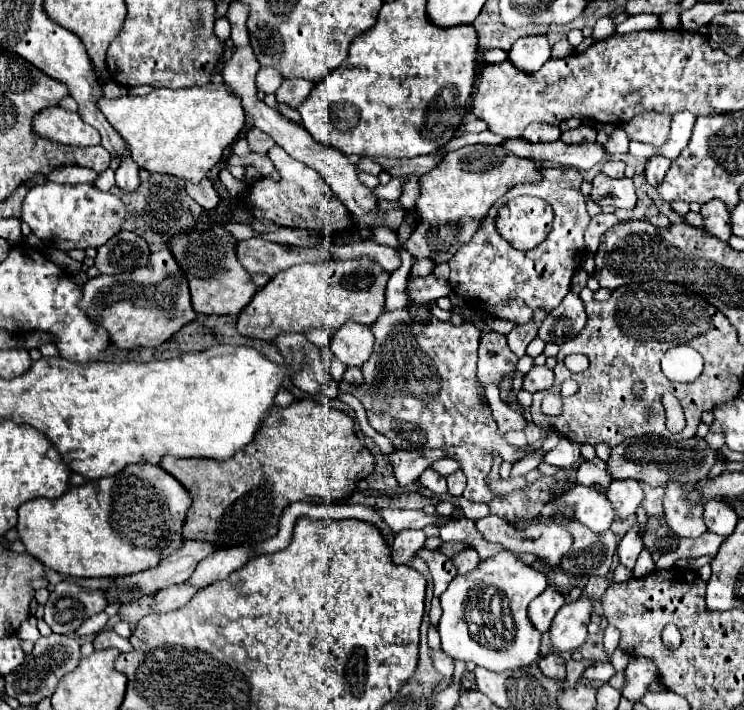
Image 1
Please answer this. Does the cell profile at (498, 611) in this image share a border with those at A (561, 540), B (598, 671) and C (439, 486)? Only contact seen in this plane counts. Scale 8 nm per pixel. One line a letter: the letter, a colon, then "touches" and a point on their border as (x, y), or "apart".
A: touches (510, 549)
B: apart
C: apart

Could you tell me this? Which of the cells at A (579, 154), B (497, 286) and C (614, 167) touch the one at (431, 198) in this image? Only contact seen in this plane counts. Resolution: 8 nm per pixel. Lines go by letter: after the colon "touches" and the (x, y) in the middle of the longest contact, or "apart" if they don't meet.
A: touches (516, 154)
B: touches (471, 237)
C: apart

